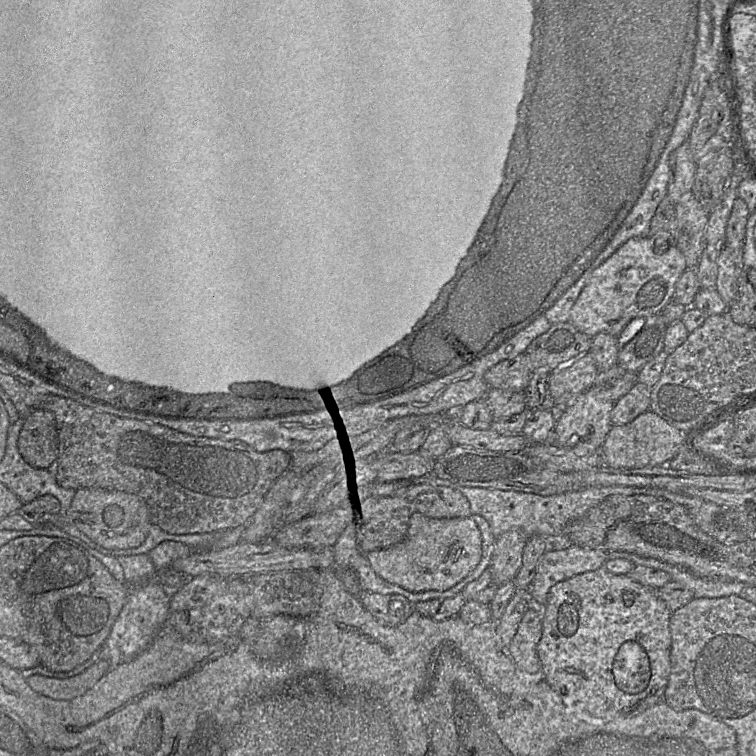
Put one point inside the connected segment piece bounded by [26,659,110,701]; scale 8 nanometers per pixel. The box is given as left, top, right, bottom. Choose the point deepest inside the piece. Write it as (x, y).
(66, 689)

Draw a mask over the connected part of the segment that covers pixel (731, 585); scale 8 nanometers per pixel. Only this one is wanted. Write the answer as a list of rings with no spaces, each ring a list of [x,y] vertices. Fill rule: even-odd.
[[[608,552],[607,559],[624,558],[631,561],[635,566],[645,566],[667,572],[671,580],[680,582],[688,587],[694,598],[721,598],[730,595],[740,595],[748,584],[719,580],[712,578],[702,578],[686,571],[653,558],[643,558],[629,552]]]

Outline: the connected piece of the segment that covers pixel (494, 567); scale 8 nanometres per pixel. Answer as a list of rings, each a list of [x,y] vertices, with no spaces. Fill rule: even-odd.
[[[518,528],[508,530],[496,538],[489,569],[498,586],[515,578],[522,565],[527,540],[527,535]]]

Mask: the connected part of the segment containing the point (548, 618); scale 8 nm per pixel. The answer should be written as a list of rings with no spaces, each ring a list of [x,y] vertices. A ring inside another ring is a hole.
[[[603,566],[597,570],[576,575],[555,584],[549,592],[546,605],[542,608],[542,637],[538,643],[537,653],[541,661],[544,680],[561,696],[566,706],[580,706],[582,721],[597,729],[606,732],[605,724],[616,717],[637,714],[663,700],[670,673],[671,634],[669,621],[672,612],[659,597],[657,590],[650,589],[625,574],[612,574]],[[588,713],[600,713],[606,719],[595,719]]]

